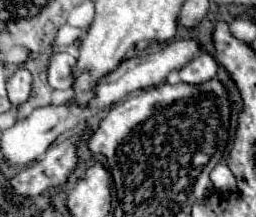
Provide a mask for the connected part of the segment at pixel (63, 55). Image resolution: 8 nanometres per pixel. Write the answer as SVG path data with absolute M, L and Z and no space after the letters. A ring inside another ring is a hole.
M57 52L49 60L49 86L57 90L67 90L73 84L71 70L75 66L75 56L69 52Z

